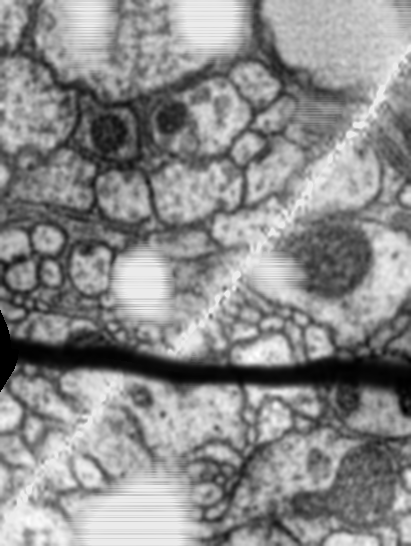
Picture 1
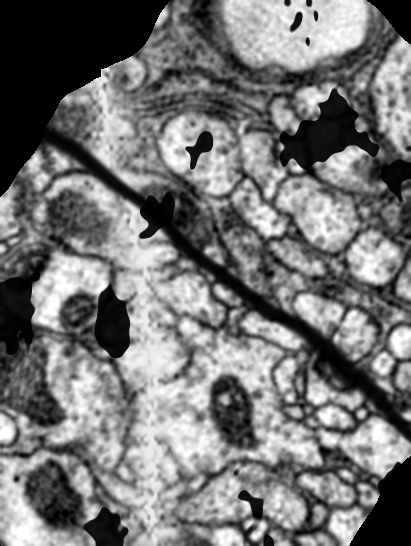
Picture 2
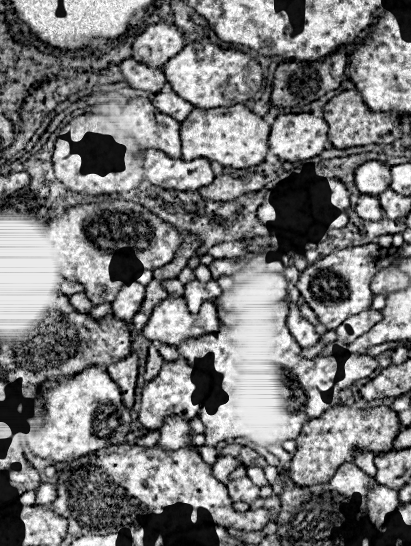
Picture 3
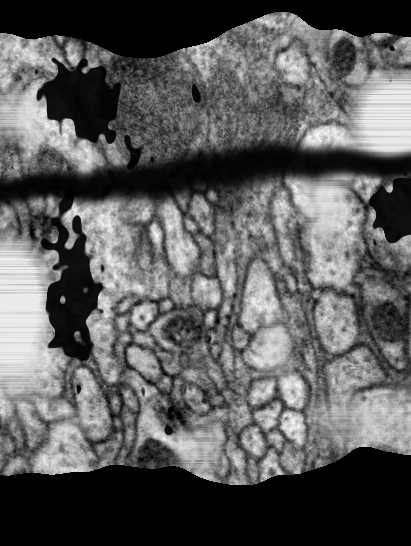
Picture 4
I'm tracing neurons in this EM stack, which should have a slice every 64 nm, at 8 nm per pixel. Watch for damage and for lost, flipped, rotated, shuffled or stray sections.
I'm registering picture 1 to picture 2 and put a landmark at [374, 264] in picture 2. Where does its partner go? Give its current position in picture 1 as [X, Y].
[118, 203]

